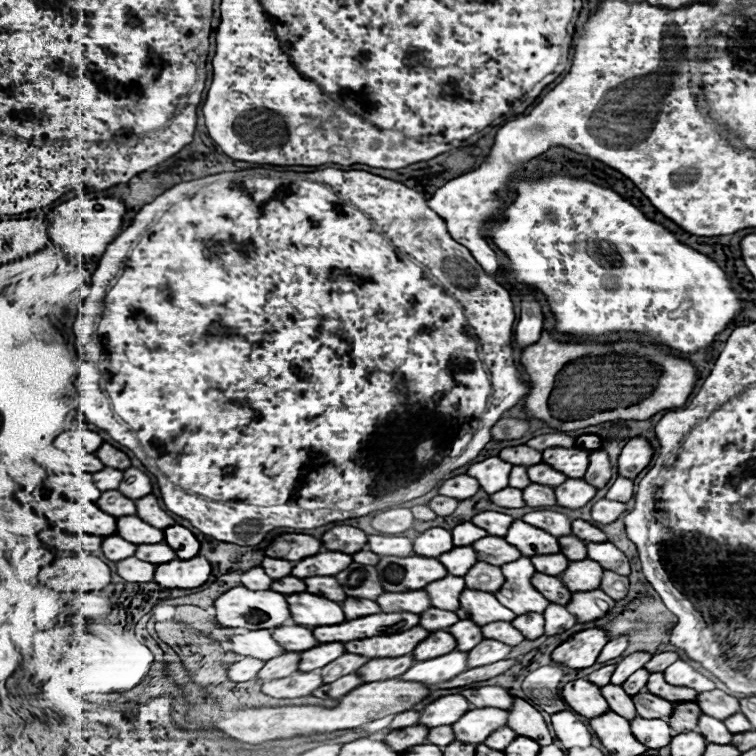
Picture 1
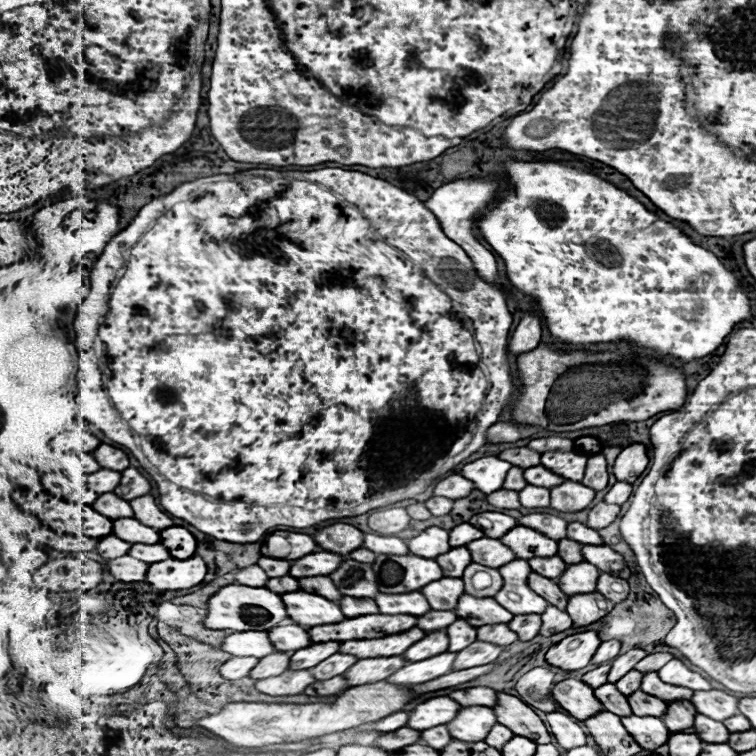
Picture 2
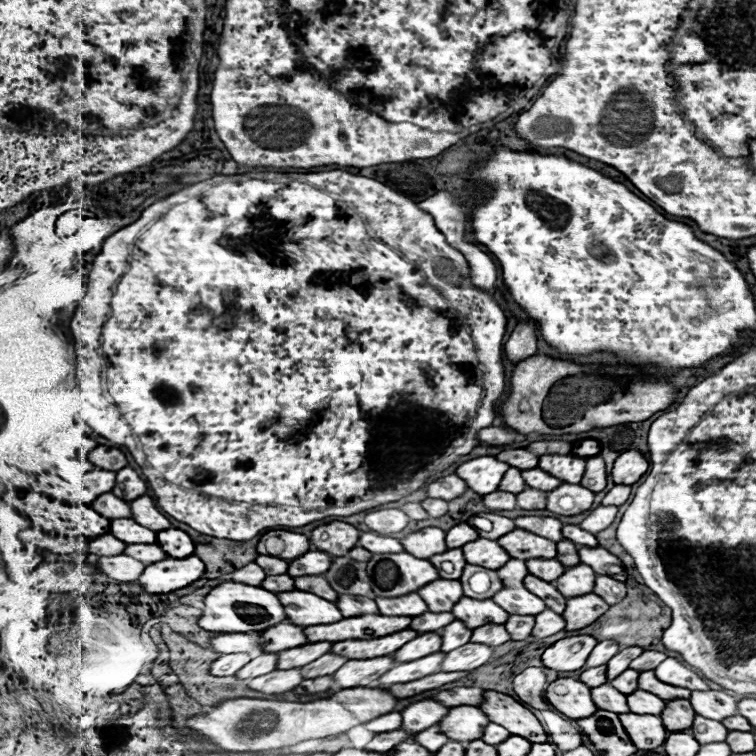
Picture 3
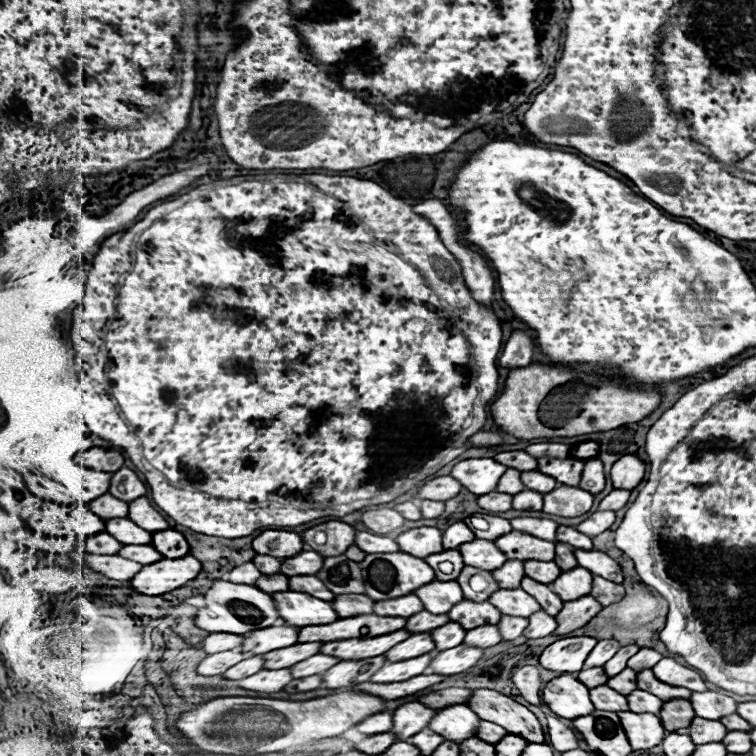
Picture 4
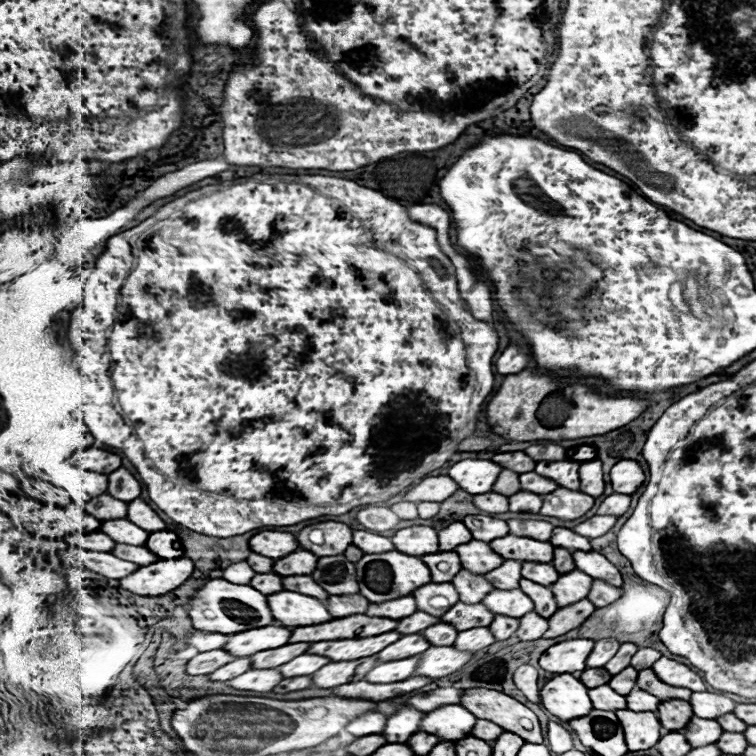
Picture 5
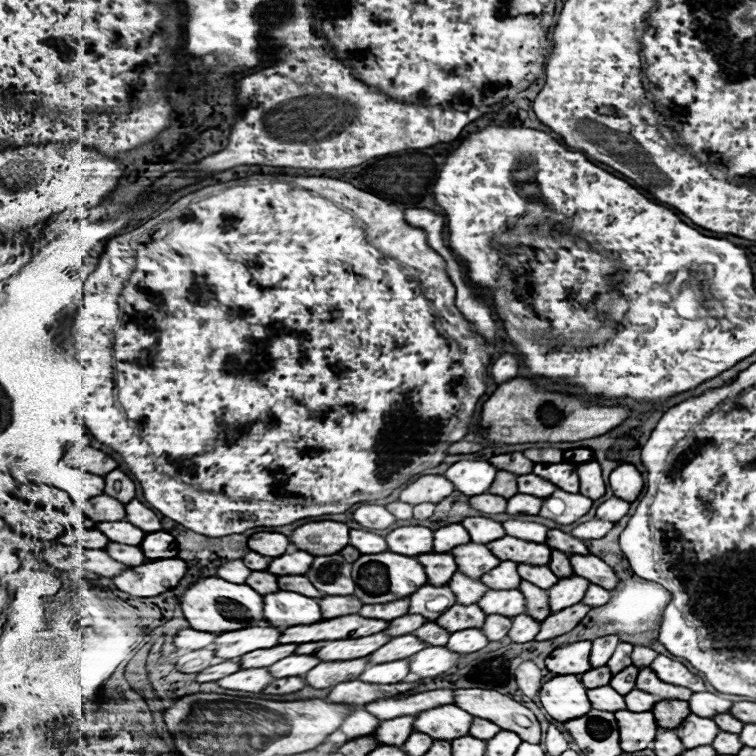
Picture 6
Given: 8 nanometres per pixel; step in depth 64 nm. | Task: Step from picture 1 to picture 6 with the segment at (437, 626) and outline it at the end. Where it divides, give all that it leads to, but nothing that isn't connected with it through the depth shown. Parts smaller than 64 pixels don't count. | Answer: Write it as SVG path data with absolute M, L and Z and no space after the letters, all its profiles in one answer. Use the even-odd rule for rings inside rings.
M400 616L396 620L390 622L390 626L386 628L386 634L390 636L404 636L404 634L412 634L416 628L420 628L420 624L426 624L428 620L424 620L424 616Z

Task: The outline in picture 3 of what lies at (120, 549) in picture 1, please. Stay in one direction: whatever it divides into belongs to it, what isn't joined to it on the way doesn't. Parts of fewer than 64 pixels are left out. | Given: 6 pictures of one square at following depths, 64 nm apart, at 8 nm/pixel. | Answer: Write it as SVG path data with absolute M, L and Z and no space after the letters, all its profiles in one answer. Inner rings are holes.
M112 534L98 536L98 538L94 538L92 544L90 544L90 552L96 554L96 556L114 556L116 552L124 552L126 544L122 542L122 550L120 550L120 546L118 546L116 540L118 540L118 538L114 538Z

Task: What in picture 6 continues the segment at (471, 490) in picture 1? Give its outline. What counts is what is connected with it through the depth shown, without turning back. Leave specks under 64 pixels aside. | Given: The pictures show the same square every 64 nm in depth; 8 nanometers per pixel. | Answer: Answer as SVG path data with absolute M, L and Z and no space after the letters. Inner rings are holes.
M422 476L402 490L400 500L408 504L422 504L422 502L438 504L440 500L444 500L444 496L452 492L454 492L452 482L446 476Z

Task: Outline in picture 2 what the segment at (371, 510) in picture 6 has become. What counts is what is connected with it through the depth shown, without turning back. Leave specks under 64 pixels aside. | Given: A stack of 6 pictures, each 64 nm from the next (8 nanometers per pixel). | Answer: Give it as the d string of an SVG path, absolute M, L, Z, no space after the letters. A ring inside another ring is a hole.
M384 508L370 514L368 526L380 534L398 534L408 528L410 520L406 508Z

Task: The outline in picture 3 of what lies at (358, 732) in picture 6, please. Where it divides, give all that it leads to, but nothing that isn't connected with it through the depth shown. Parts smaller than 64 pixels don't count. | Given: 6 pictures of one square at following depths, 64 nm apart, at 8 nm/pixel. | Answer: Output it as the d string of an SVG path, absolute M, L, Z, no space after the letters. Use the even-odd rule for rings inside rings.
M390 712L390 714L384 714L384 716L378 716L370 722L366 722L364 726L370 730L370 732L390 732L390 730L398 730L402 724L402 714L400 712Z

